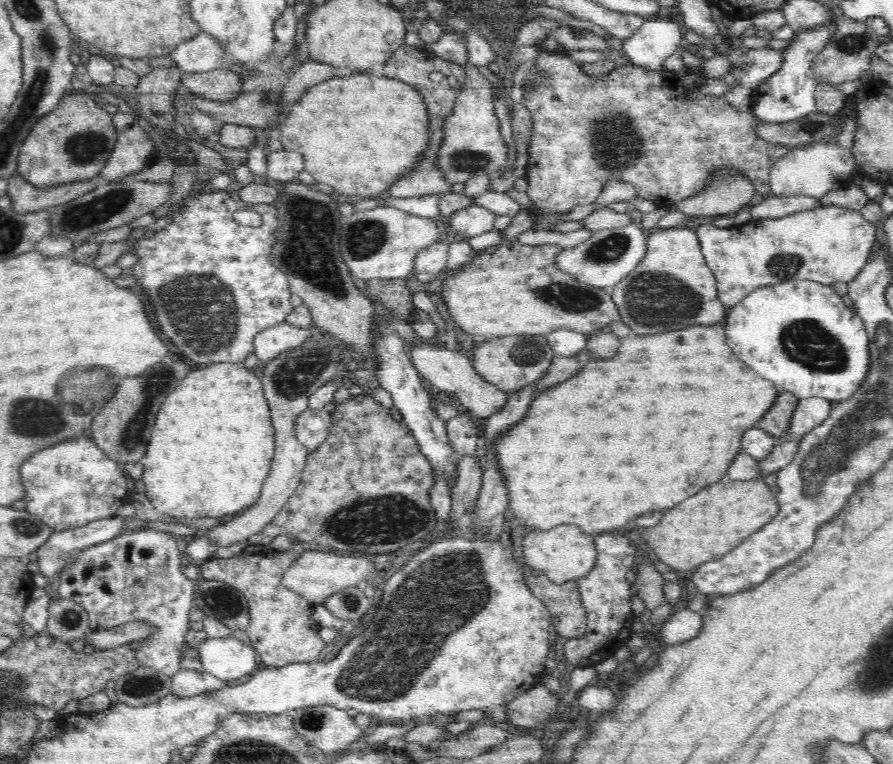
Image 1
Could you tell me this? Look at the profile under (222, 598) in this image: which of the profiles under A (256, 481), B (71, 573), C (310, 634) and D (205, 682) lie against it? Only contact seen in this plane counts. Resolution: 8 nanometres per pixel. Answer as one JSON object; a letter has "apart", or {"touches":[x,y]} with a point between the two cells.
{"A":"apart","B":{"touches":[193,595]},"C":{"touches":[239,591]},"D":"apart"}

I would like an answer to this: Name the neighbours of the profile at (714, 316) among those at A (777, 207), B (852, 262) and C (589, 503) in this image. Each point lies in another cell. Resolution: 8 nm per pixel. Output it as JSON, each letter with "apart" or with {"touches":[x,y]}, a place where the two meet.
{"A":"apart","B":{"touches":[708,266]},"C":{"touches":[676,329]}}

